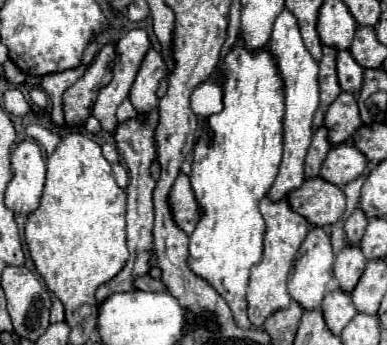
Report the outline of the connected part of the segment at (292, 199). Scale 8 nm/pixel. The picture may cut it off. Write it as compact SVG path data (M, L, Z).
M314 177L288 193L288 205L298 215L304 215L312 227L326 227L342 217L346 199L340 187Z

